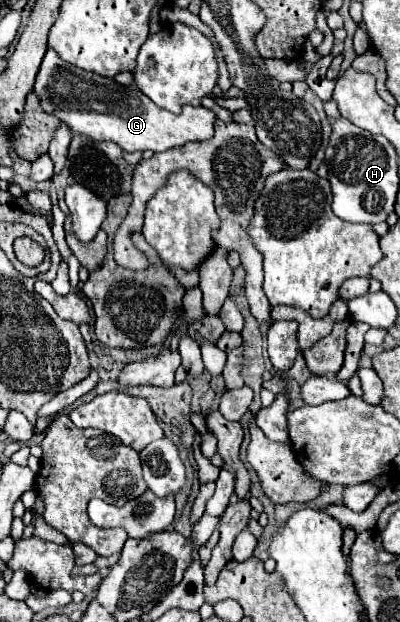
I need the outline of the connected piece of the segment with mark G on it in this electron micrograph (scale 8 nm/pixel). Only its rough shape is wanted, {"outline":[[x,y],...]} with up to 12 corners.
{"outline":[[46,52],[34,90],[74,134],[126,152],[208,140],[200,104],[180,114],[136,86]]}

